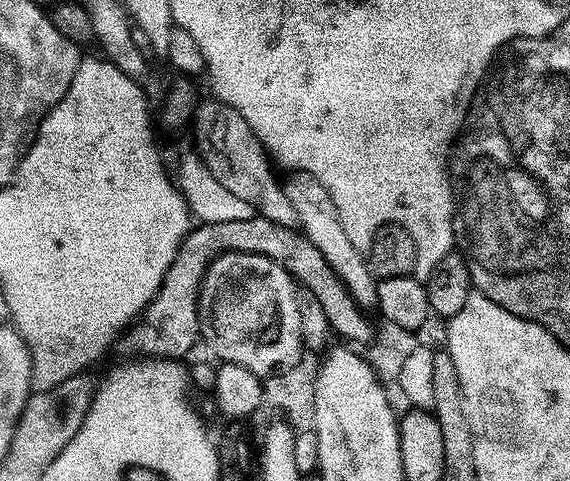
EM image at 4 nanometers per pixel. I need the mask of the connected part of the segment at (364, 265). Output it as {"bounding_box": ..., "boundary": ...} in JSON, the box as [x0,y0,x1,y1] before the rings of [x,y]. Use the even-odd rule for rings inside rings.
{"bounding_box":[283,173,378,308],"boundary":[[[293,173],[290,176],[289,180],[284,180],[283,186],[287,201],[291,201],[291,209],[295,209],[297,214],[296,226],[300,233],[309,238],[315,249],[319,249],[327,265],[335,271],[335,277],[339,277],[341,284],[349,290],[349,296],[356,301],[358,307],[376,308],[378,280],[370,273],[366,256],[355,249],[351,241],[347,241],[347,233],[343,233],[343,225],[331,201],[331,193],[327,193],[327,189],[323,189],[323,185],[315,177],[300,173]]]}

